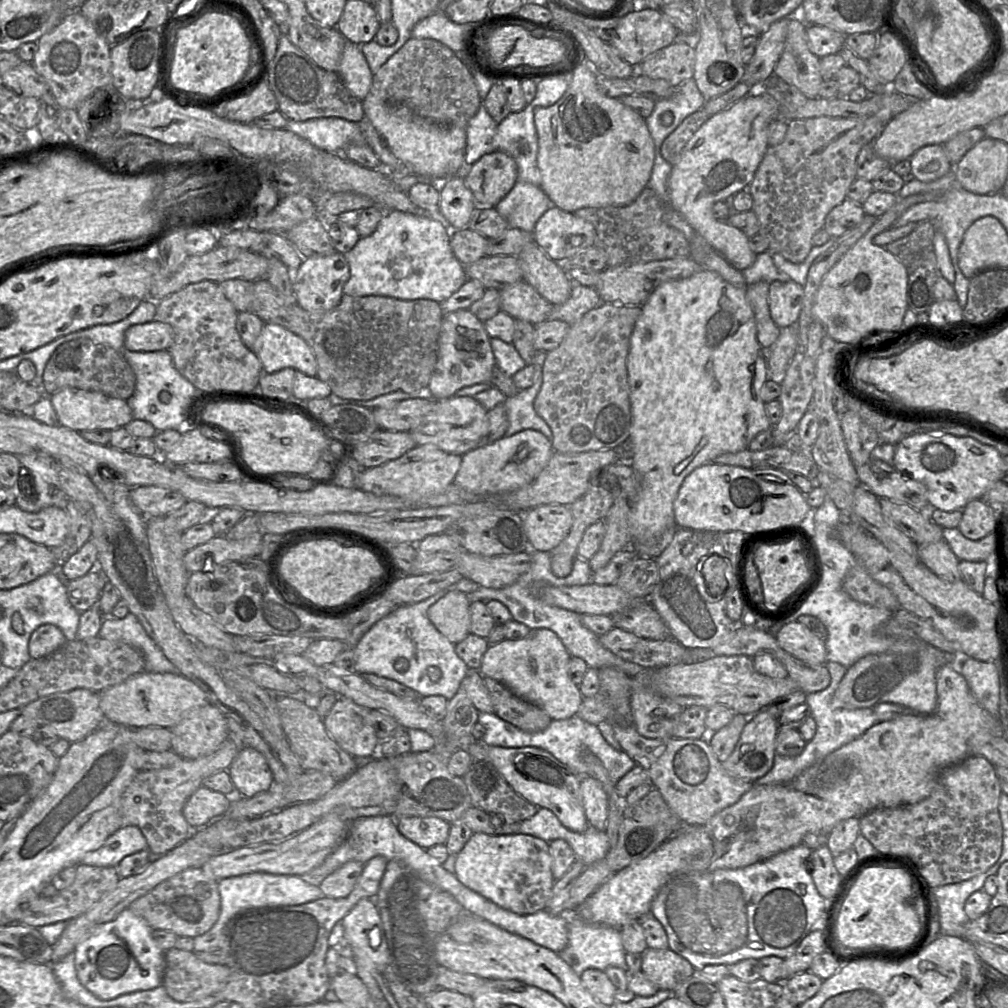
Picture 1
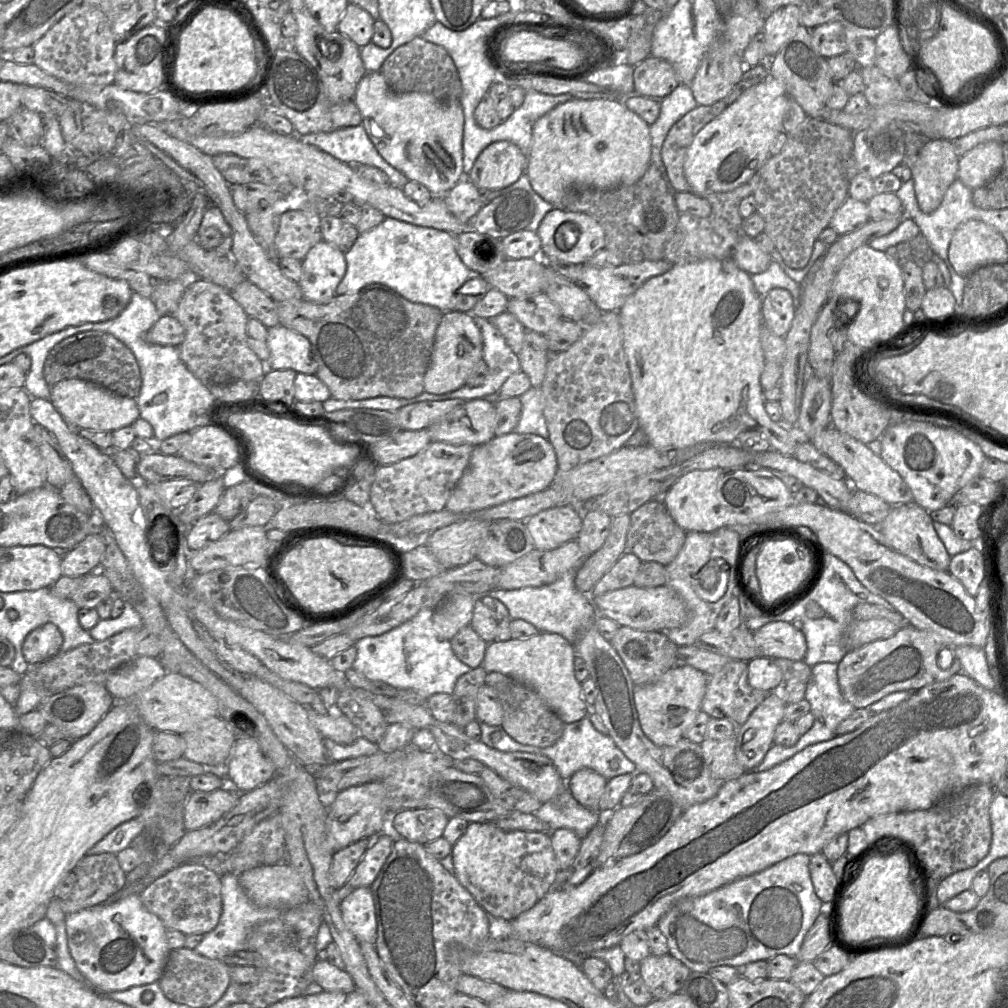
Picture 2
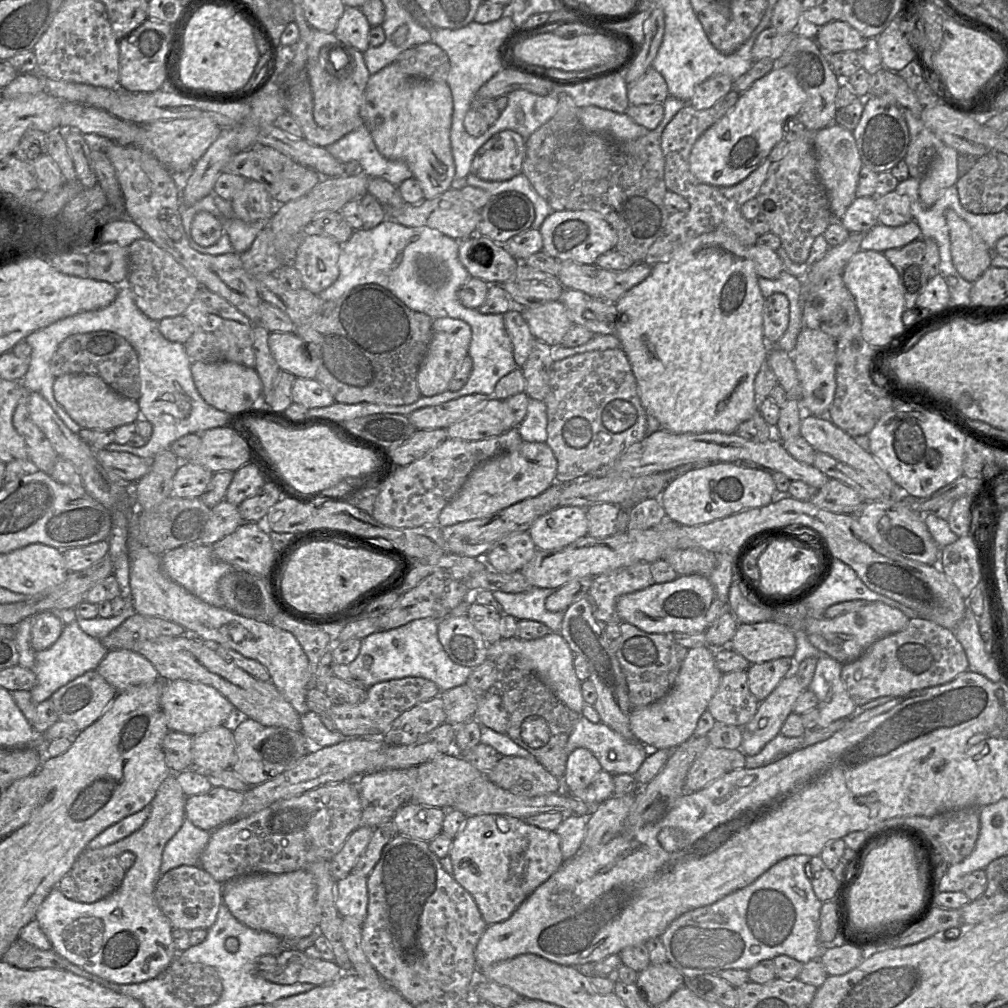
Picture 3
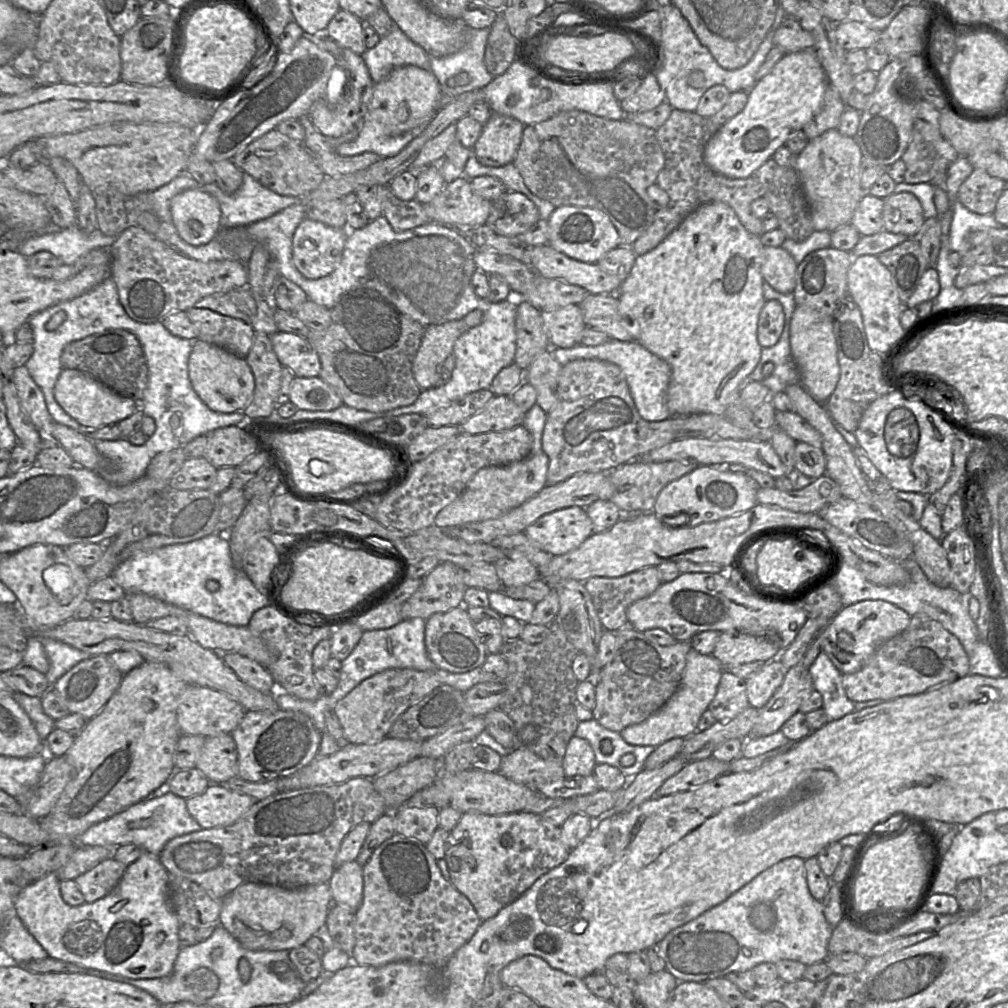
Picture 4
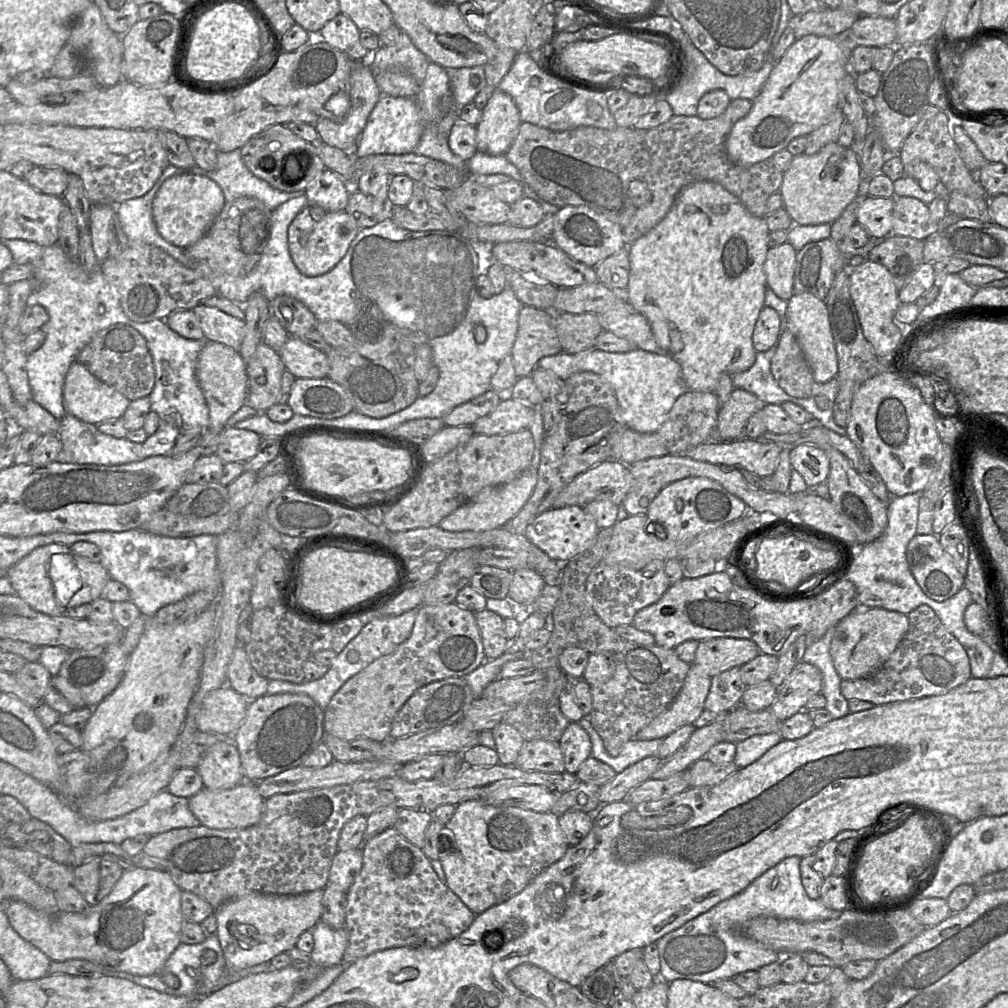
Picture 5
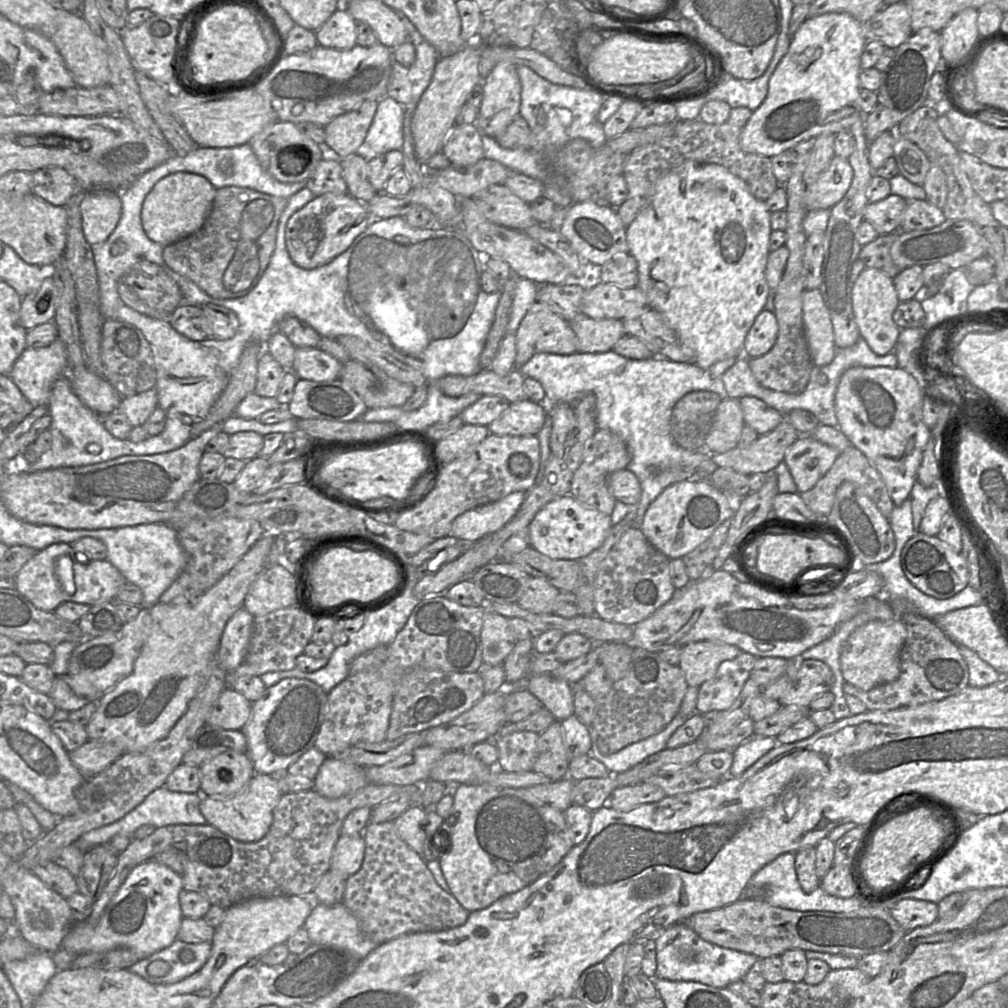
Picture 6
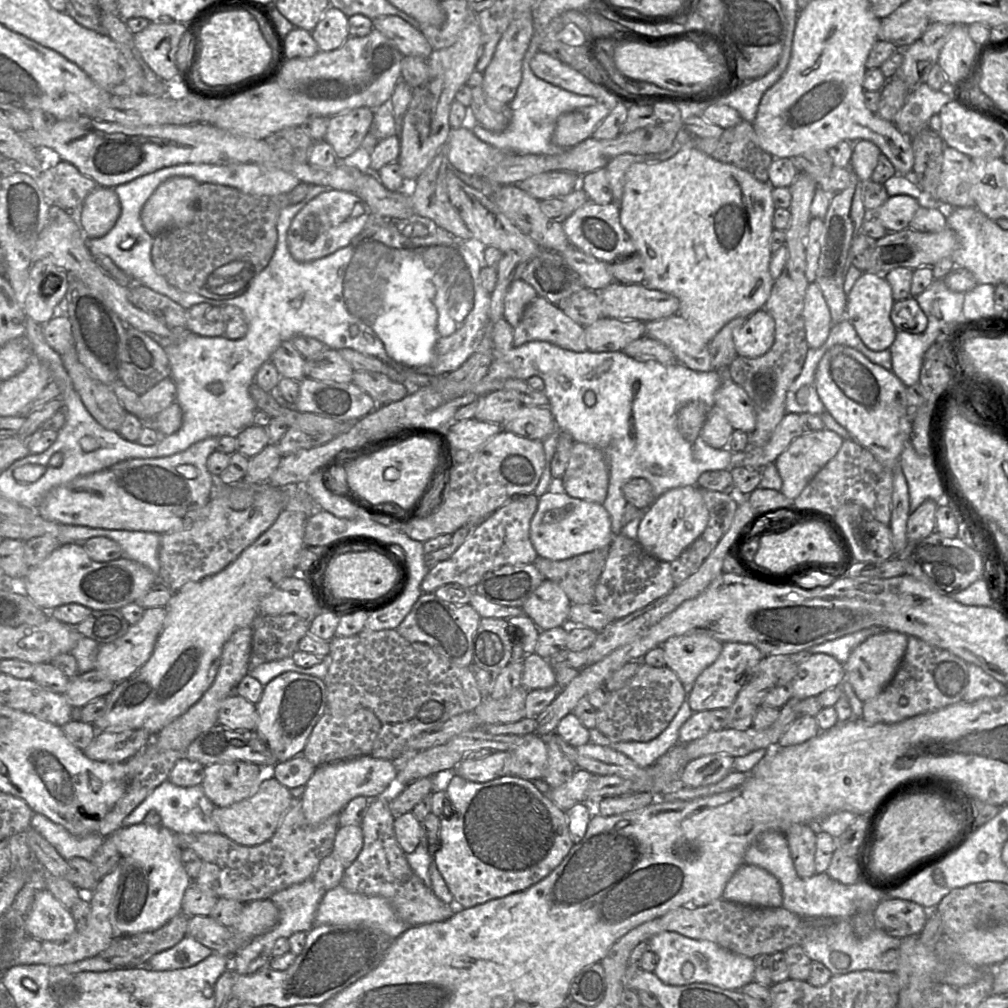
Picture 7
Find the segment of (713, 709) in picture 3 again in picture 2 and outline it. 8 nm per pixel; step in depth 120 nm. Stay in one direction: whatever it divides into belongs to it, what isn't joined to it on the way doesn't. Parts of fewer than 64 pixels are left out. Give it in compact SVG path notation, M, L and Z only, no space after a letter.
M730 660L721 669L708 676L701 710L711 718L727 718L737 727L741 726L752 711L767 697L768 692L753 689L748 684L747 663Z

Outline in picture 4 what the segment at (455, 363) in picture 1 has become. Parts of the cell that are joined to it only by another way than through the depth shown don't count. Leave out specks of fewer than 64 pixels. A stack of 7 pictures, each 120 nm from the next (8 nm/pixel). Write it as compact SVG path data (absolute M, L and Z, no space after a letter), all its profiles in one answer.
M474 310L463 319L426 327L421 345L413 362L414 378L422 390L435 386L439 379L439 365L453 353L456 340L467 330L480 325L483 313Z

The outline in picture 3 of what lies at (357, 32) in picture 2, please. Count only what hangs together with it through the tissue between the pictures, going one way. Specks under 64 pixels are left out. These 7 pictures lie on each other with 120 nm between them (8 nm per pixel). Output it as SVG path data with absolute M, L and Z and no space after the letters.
M346 7L334 33L345 43L362 53L368 49L371 25L360 8Z

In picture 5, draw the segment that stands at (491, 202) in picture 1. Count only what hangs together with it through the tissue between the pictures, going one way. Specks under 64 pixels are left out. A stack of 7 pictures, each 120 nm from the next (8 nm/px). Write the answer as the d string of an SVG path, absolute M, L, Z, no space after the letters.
M495 88L476 125L477 151L505 155L521 124L520 112L507 93Z

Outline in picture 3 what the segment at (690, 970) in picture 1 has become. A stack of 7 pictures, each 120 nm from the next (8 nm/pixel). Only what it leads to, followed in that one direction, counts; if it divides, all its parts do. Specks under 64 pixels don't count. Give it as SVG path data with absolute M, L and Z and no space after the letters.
M670 963L650 964L638 974L636 985L652 1006L658 1006L685 984L685 977Z

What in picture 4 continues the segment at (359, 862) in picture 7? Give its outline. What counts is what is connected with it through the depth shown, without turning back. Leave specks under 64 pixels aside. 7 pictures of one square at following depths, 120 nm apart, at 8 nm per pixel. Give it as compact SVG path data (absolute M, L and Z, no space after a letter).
M395 833L391 838L384 841L374 850L370 859L363 866L363 881L363 900L360 907L355 911L355 946L351 954L352 963L375 967L381 967L391 962L400 961L426 963L436 969L436 972L434 973L434 992L437 992L441 987L445 989L447 987L447 980L442 974L442 969L455 952L473 937L482 923L482 920L477 915L477 912L468 898L460 893L451 882L443 877L442 872L437 865L437 859L427 849L426 844L413 837L406 837L398 833Z

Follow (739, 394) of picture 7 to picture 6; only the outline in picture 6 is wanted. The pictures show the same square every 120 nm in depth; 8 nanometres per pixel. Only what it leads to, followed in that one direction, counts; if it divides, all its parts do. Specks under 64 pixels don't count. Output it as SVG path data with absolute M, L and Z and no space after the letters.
M745 396L739 399L745 425L752 427L760 435L775 429L785 416L758 398Z

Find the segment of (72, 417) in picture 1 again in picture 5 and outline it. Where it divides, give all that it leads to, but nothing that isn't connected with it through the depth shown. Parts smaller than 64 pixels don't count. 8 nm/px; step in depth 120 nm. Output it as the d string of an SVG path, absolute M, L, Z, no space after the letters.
M75 361L65 377L63 402L67 413L85 423L99 425L102 422L122 418L130 400L91 374L84 365Z

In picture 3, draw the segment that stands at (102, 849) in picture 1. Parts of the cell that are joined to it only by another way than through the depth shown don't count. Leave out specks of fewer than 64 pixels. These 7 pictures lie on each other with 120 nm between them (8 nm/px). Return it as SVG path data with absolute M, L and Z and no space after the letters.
M150 804L106 828L93 838L87 847L90 849L102 848L130 836L144 825L149 814Z

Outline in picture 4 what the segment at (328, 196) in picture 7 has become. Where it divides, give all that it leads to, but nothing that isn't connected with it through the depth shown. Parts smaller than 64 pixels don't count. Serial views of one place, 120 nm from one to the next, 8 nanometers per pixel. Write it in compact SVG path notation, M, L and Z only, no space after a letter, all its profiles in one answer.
M303 219L292 242L293 263L297 270L308 279L329 275L342 257L347 234L347 229Z

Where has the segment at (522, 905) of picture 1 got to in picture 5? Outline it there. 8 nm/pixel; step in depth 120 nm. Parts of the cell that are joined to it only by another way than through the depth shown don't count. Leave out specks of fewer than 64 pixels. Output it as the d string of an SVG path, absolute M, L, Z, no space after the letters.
M484 800L456 805L453 817L441 831L441 836L446 834L440 861L447 885L475 915L521 892L569 848L559 816L552 812L494 806Z

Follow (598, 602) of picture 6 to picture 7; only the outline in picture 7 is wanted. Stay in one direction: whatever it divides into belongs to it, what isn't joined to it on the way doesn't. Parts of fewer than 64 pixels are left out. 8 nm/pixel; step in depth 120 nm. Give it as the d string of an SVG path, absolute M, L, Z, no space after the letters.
M620 533L613 537L609 545L606 564L596 586L595 603L602 606L603 612L610 617L611 621L616 621L667 595L674 587L670 562L657 559L645 551L636 539Z

